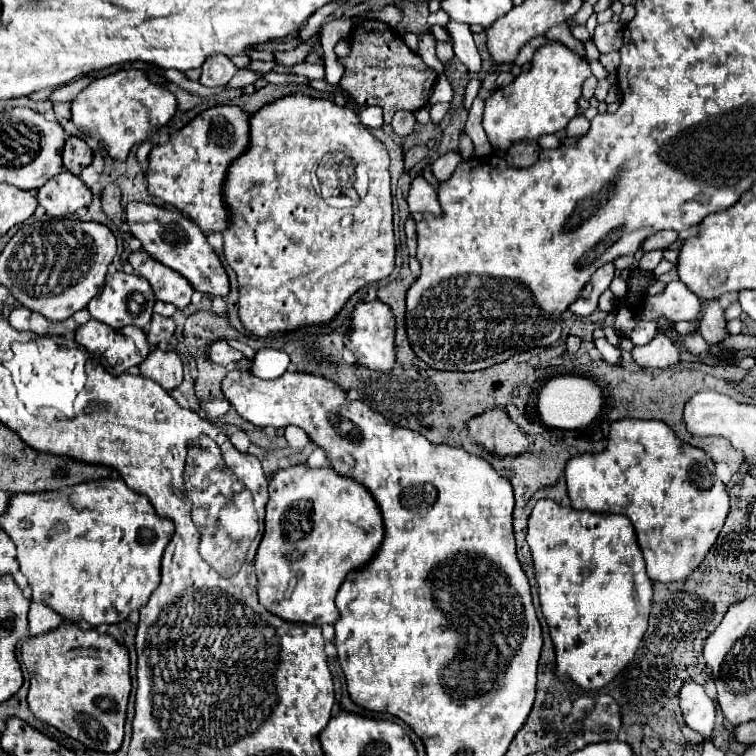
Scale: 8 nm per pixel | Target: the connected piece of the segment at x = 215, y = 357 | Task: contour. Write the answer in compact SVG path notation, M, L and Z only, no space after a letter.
M215 341L215 343L211 345L211 349L209 349L209 359L211 359L213 363L225 367L225 365L229 365L229 363L233 363L233 361L245 359L245 355L239 353L237 349L229 347L225 341Z

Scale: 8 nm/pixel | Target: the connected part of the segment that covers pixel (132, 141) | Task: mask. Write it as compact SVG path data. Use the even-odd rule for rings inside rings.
M131 69L93 79L71 101L71 119L83 133L96 136L113 159L125 161L131 147L143 143L154 129L169 123L175 109L177 101L167 87L153 85L143 71Z

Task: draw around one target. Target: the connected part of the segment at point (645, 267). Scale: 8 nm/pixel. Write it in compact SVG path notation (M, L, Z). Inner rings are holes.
M649 251L649 253L645 253L643 257L641 257L641 261L639 261L639 269L641 271L653 271L657 265L659 265L659 261L663 259L663 251Z

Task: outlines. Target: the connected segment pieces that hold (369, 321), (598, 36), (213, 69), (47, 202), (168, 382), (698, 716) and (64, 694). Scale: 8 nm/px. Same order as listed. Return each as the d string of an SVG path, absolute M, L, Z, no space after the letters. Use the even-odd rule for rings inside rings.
M375 299L369 303L357 303L351 313L351 329L345 339L345 347L355 355L359 365L375 371L387 371L393 367L393 339L395 339L395 317L391 309Z
M613 21L605 23L605 25L597 25L593 41L599 49L599 53L611 53L611 51L619 51L621 41L623 41L623 25L617 25Z
M209 55L209 59L205 59L201 69L203 69L203 73L201 73L199 83L203 83L205 87L225 85L231 81L231 77L237 71L237 67L233 65L233 61L227 55Z
M61 171L49 179L37 193L39 205L45 207L45 213L57 219L75 213L79 207L91 205L91 197L89 187L69 171Z
M153 349L139 367L143 377L157 381L165 391L177 389L183 381L183 363L175 351Z
M689 681L679 691L679 707L683 713L683 721L697 733L701 733L705 739L713 733L715 723L715 703L705 693L703 685Z
M63 623L53 631L43 635L35 635L23 641L21 659L29 671L31 687L27 695L27 703L31 713L57 727L61 733L81 741L89 749L103 753L117 753L123 741L123 723L127 713L127 699L131 693L131 677L129 677L129 651L125 645L117 643L111 635L101 635L95 629L79 629L75 623Z

